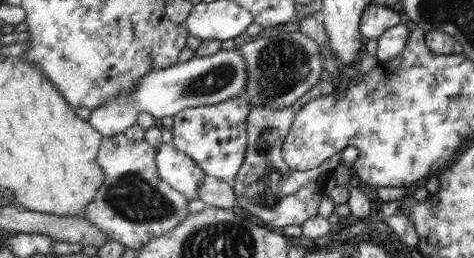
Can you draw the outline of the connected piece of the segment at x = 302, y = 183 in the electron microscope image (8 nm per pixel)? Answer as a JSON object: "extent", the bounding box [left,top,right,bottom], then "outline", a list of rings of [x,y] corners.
{"extent":[234,80,342,230],"outline":[[[321,80],[303,95],[298,102],[288,108],[270,108],[269,106],[251,107],[250,118],[247,119],[247,152],[240,168],[234,188],[238,198],[236,205],[247,210],[266,223],[266,227],[281,230],[284,226],[302,226],[308,218],[313,218],[318,212],[318,202],[325,195],[325,187],[338,164],[342,163],[342,154],[334,154],[318,169],[296,171],[285,163],[281,153],[285,136],[290,132],[295,115],[312,99],[332,94],[334,86]]]}

